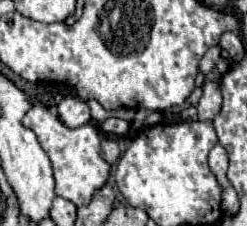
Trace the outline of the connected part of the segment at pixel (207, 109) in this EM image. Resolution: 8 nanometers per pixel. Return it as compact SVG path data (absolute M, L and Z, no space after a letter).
M205 80L203 84L203 96L197 104L197 112L199 112L199 120L211 122L221 110L221 90L219 90L219 82L213 80Z

